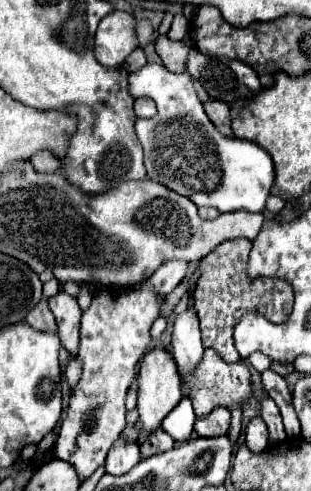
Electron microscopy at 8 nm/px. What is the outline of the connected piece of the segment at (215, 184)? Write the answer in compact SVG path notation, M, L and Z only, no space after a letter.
M147 63L141 71L129 75L129 85L133 85L135 97L151 97L157 103L155 117L135 123L149 179L189 197L195 205L215 207L221 213L265 209L275 179L269 153L251 141L221 135L205 115L191 75L171 73L163 65Z

